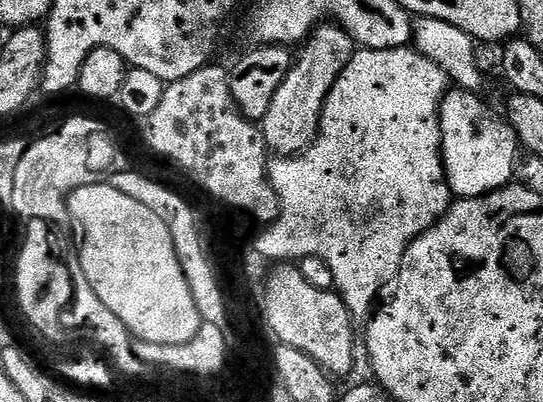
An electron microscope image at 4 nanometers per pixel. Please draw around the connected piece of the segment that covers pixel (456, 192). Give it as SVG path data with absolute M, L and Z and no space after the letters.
M450 89L439 106L443 173L454 197L467 199L504 188L513 179L519 143L511 124L504 122L474 91Z

